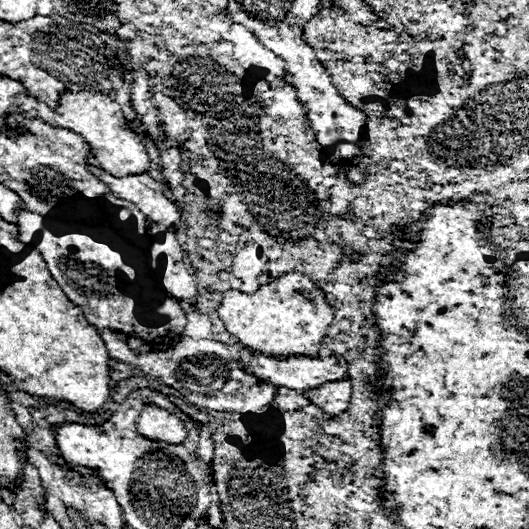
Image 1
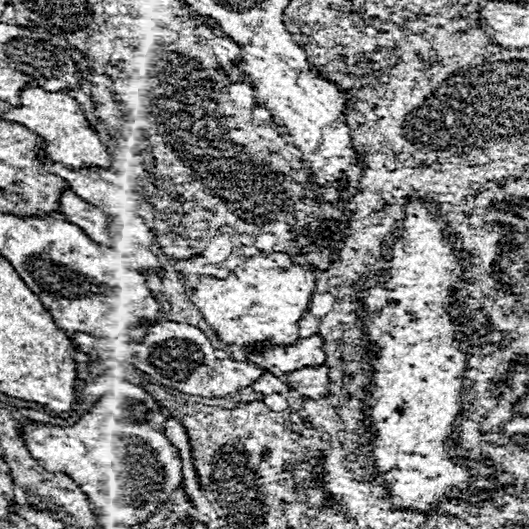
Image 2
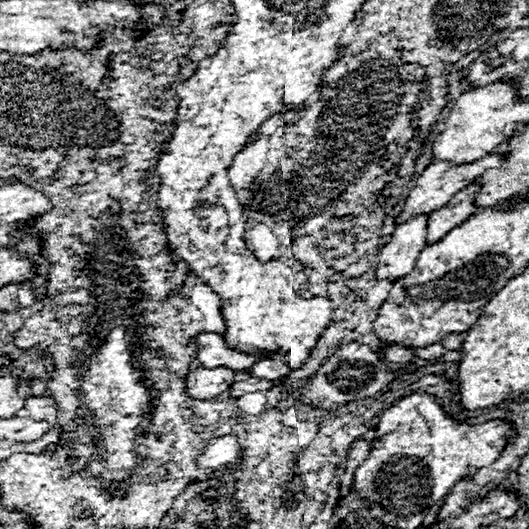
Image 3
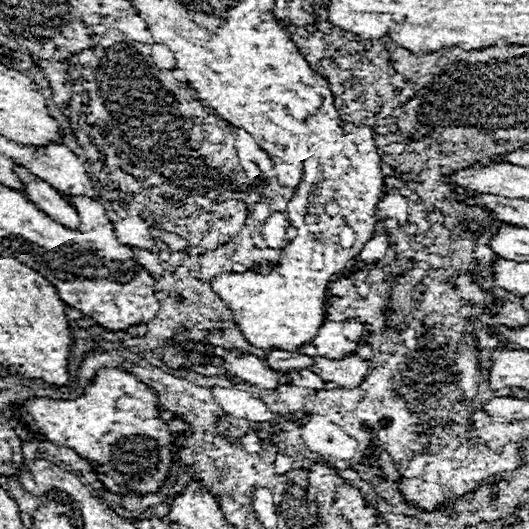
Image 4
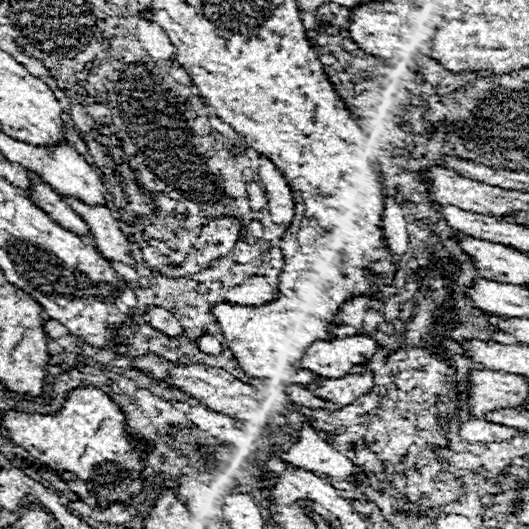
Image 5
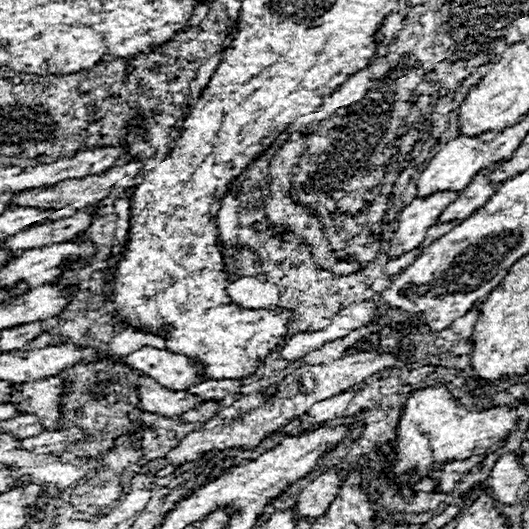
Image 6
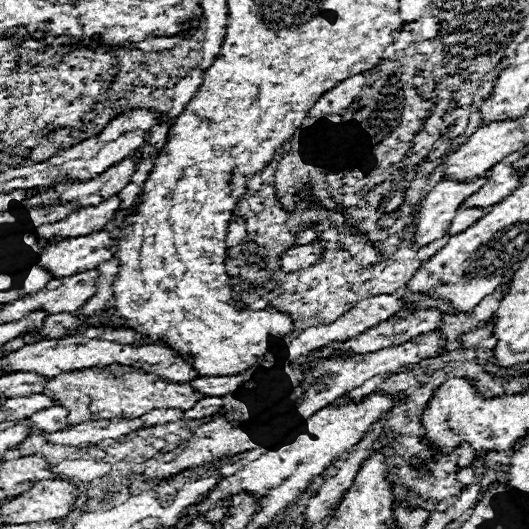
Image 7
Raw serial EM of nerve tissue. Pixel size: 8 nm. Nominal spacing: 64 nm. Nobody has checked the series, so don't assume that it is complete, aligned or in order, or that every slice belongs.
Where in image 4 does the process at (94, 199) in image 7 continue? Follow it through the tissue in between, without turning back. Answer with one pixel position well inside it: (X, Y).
(512, 182)

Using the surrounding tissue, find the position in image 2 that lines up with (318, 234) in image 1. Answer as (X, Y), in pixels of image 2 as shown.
(289, 218)

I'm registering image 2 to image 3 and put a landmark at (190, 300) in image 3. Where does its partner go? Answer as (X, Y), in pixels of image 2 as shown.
(338, 302)

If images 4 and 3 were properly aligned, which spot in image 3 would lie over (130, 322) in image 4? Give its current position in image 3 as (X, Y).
(409, 346)

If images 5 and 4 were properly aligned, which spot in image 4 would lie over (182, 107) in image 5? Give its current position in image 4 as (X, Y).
(159, 93)

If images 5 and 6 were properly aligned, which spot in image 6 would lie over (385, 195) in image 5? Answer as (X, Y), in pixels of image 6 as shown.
(132, 208)

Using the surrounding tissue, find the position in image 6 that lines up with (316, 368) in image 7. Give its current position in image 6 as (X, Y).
(303, 374)

